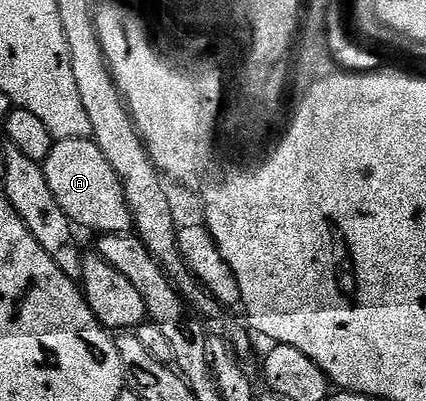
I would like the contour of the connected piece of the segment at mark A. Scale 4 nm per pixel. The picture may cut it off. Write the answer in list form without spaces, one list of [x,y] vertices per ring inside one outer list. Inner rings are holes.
[[[92,138],[56,140],[43,166],[47,185],[51,185],[51,193],[55,193],[55,201],[59,201],[63,213],[67,213],[69,220],[78,228],[90,227],[96,233],[125,233],[133,227],[133,214],[129,212],[119,177]]]

